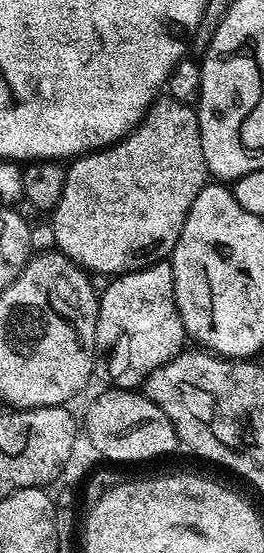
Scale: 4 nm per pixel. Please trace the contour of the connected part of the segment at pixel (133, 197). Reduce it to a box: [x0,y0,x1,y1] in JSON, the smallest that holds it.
[49,97,209,277]

